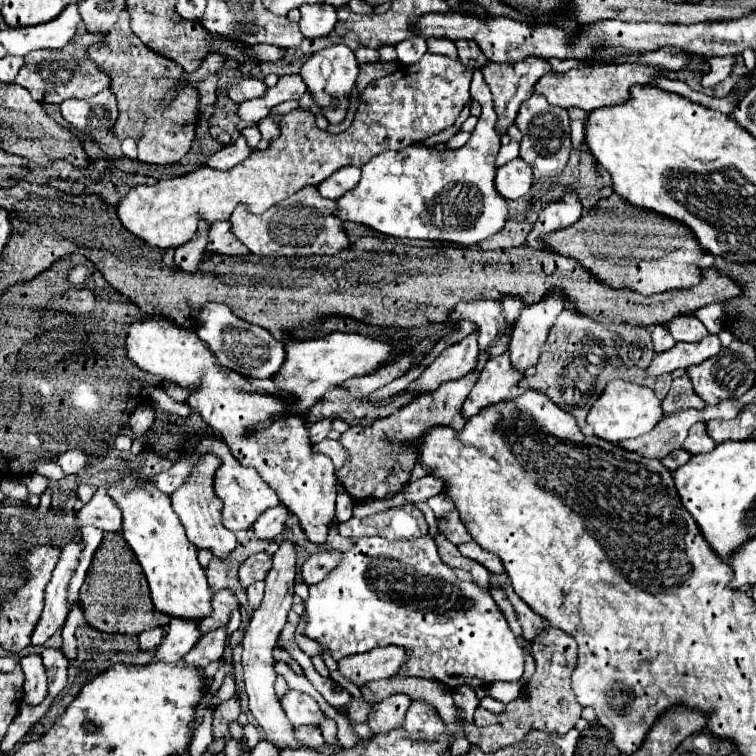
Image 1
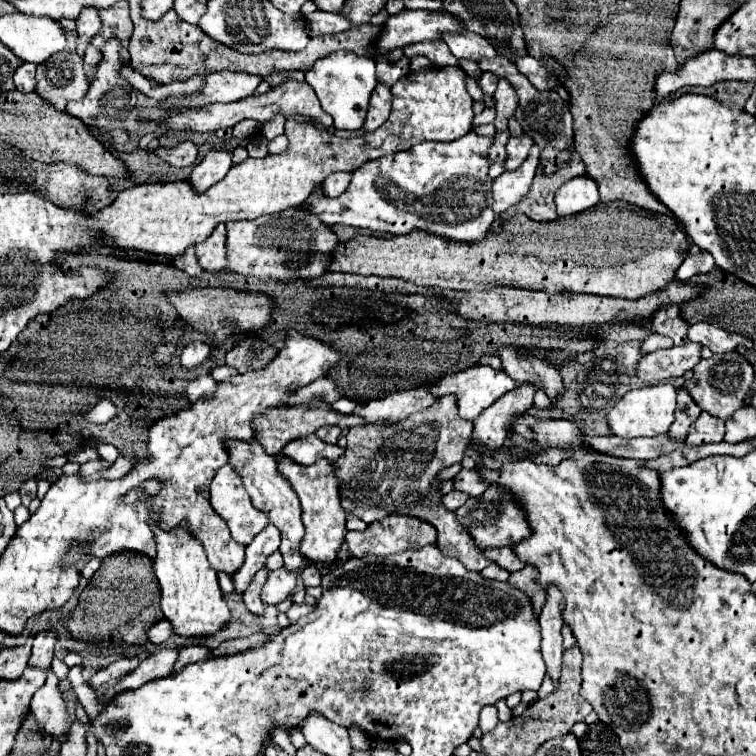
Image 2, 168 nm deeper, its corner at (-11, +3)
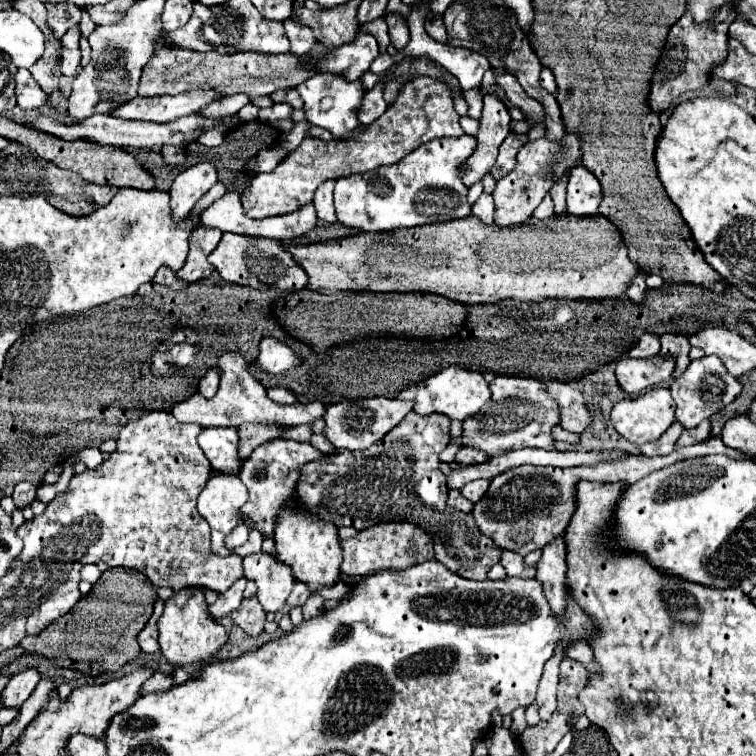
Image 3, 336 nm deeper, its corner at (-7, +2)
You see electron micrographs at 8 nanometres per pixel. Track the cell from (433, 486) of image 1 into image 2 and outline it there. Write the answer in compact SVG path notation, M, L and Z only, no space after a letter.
M461 469L455 477L455 489L467 493L469 497L479 497L487 489L487 483L483 483L483 479L479 479L479 473L475 469L473 471Z

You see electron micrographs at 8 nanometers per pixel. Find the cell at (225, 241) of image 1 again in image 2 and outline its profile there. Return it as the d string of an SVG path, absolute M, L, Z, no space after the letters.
M219 223L215 231L199 245L195 245L195 255L203 271L223 271L227 257L225 257L225 225Z

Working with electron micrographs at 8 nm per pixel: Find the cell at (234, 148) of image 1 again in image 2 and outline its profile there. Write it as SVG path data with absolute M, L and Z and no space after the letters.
M209 151L205 155L205 159L197 167L193 167L187 181L191 183L191 187L197 193L203 193L211 185L221 181L227 175L229 169L231 169L231 153L227 153L227 151Z

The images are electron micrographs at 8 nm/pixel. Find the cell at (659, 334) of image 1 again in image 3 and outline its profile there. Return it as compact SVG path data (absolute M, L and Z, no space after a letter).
M643 334L637 342L637 346L631 348L629 356L631 358L649 358L649 356L655 356L659 354L661 350L661 342L659 342L659 336L655 334Z

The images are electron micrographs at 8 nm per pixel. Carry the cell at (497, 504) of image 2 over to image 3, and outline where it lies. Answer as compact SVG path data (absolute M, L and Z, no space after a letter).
M719 436L709 438L705 442L693 444L691 448L675 450L667 456L629 456L627 460L619 462L607 462L597 464L595 468L589 466L577 466L577 468L553 468L553 466L519 466L511 468L497 478L491 480L491 486L487 494L473 504L473 518L479 530L489 536L495 546L499 548L513 548L521 556L543 548L553 538L561 536L571 520L571 514L575 510L575 484L579 480L593 480L593 482L627 482L635 484L643 476L649 476L655 470L661 470L665 466L671 466L679 460L707 456L707 454L725 454L731 460L743 460L747 458L745 452L739 452L735 448L729 448L723 444Z

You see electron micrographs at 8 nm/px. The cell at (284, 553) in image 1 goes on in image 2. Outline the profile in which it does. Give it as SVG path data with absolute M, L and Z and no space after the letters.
M225 441L225 449L229 455L229 465L239 473L241 481L245 483L245 489L249 491L249 495L253 497L253 505L267 513L269 523L273 523L275 527L279 527L281 531L281 545L279 545L279 553L285 559L285 567L291 571L299 571L305 563L305 559L299 555L299 543L303 539L305 527L301 523L301 507L299 507L299 499L293 493L289 481L279 473L277 469L277 457L271 457L263 451L263 447L259 447L257 441Z

